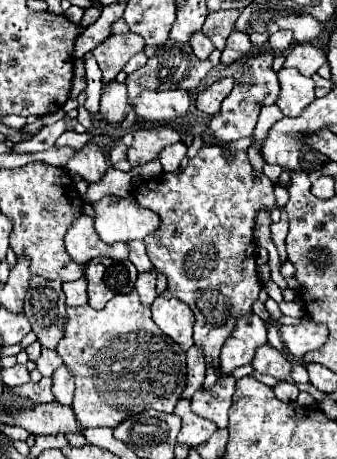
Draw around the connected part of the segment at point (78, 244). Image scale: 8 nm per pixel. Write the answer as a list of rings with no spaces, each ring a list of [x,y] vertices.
[[[81,215],[71,223],[65,235],[65,245],[67,245],[67,253],[81,265],[89,263],[95,255],[107,255],[119,261],[125,261],[129,255],[125,243],[113,243],[113,245],[103,243],[97,231],[93,229],[93,219],[87,215]]]

